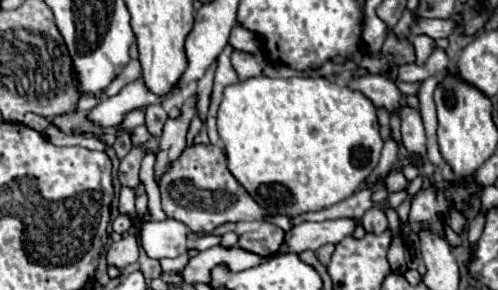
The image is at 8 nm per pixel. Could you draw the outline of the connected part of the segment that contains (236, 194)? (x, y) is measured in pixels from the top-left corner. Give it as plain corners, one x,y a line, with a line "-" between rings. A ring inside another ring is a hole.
211,143
187,145
179,159
171,163
169,171
161,175
159,191
167,217
185,223
193,233
211,233
225,223
263,221
269,217
269,213
261,209
245,191
245,187
231,175
223,151

